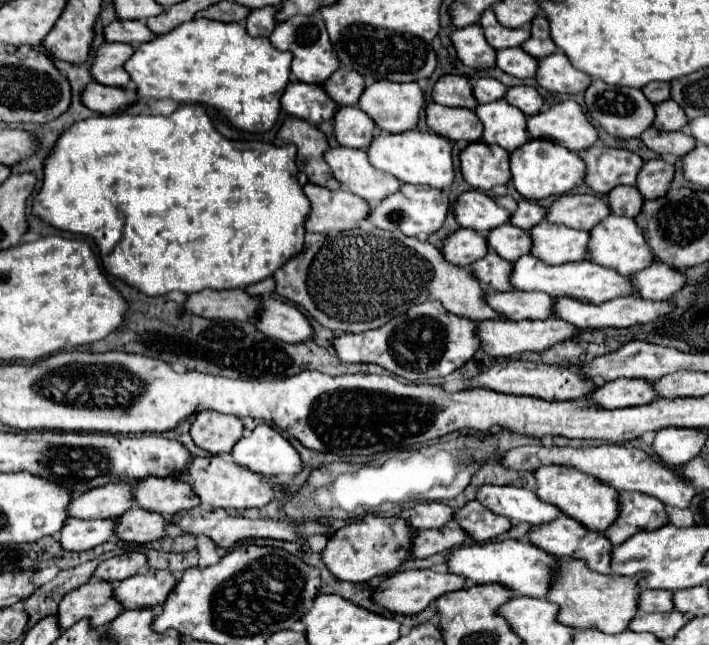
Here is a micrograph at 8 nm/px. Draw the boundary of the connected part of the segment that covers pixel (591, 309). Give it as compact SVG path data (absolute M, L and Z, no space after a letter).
M560 297L554 301L552 311L554 311L554 317L568 321L578 331L586 331L586 329L608 329L608 327L620 329L620 327L632 327L636 323L656 321L658 317L668 315L672 311L672 305L668 301L646 301L640 297L620 297L620 299L612 299L608 303L592 305L592 303L580 303L578 299Z

